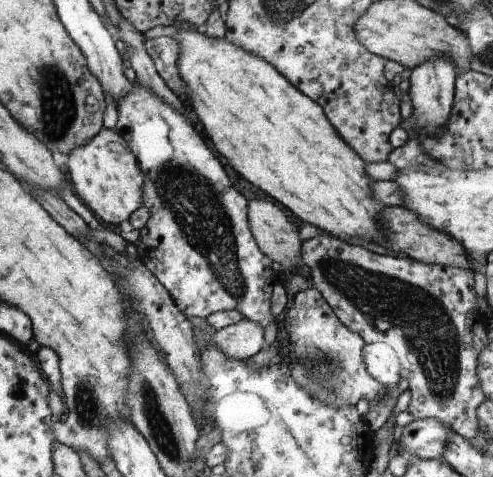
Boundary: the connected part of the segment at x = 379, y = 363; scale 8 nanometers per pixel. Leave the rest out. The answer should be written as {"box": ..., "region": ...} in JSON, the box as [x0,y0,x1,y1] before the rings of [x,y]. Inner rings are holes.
{"box":[363,343,401,388],"region":[[[368,343],[363,348],[367,371],[382,387],[394,388],[401,379],[401,360],[398,353],[386,343]]]}

